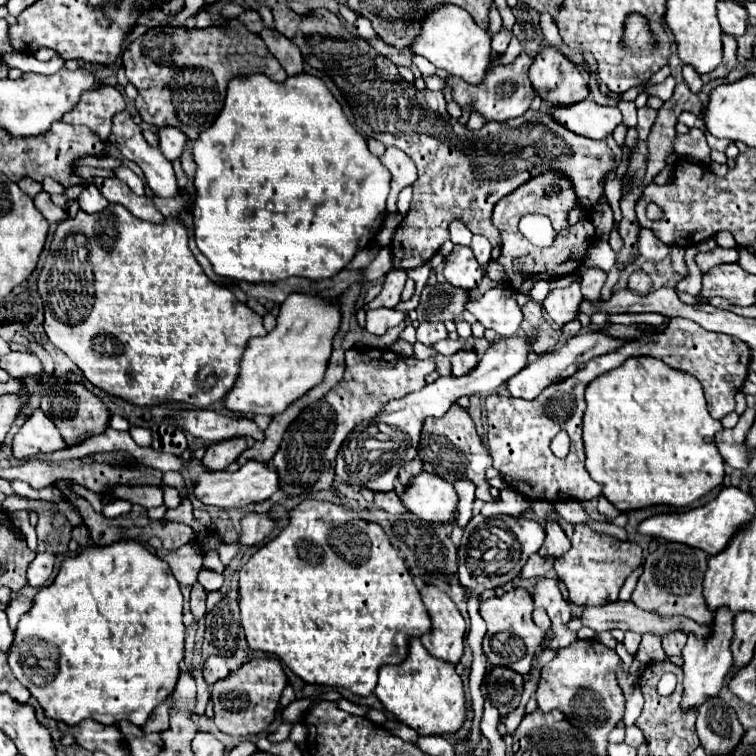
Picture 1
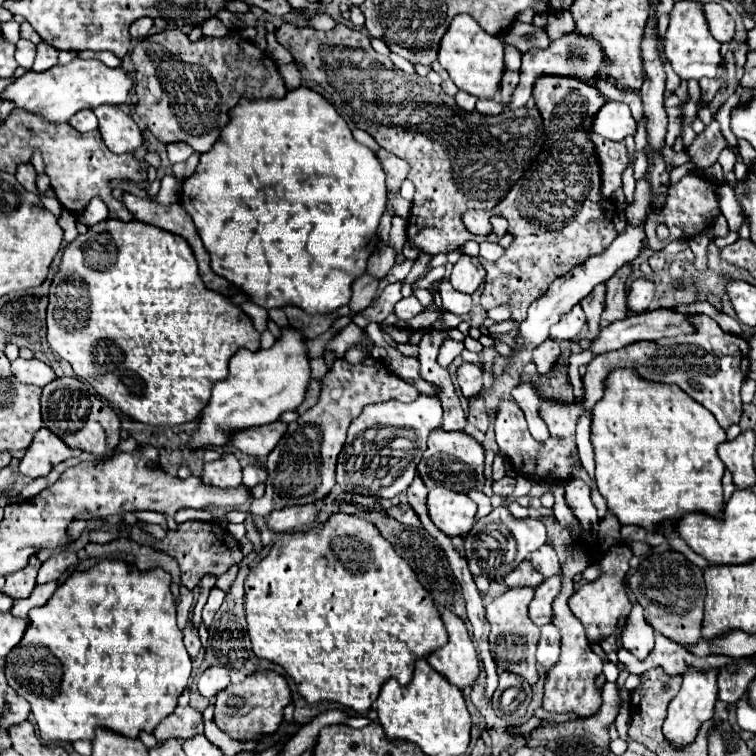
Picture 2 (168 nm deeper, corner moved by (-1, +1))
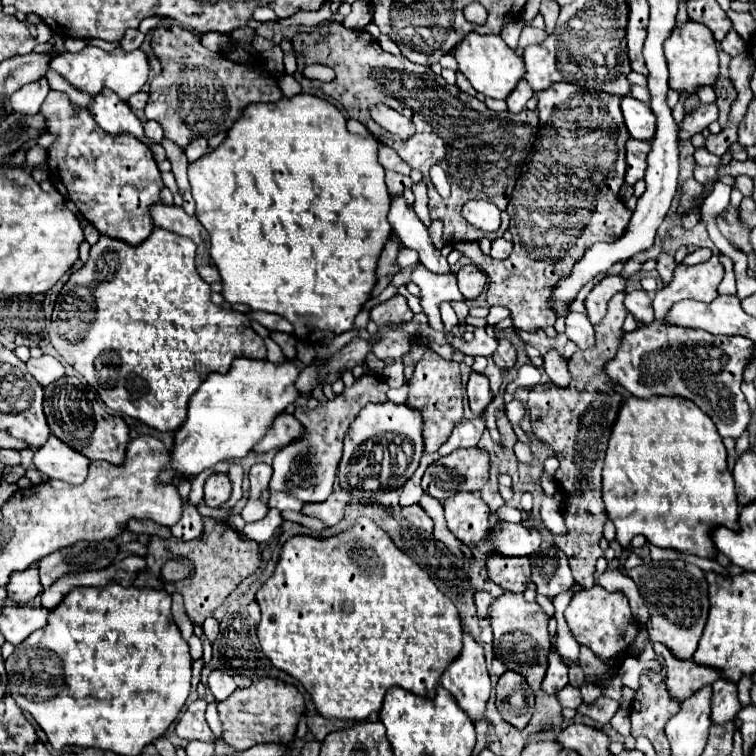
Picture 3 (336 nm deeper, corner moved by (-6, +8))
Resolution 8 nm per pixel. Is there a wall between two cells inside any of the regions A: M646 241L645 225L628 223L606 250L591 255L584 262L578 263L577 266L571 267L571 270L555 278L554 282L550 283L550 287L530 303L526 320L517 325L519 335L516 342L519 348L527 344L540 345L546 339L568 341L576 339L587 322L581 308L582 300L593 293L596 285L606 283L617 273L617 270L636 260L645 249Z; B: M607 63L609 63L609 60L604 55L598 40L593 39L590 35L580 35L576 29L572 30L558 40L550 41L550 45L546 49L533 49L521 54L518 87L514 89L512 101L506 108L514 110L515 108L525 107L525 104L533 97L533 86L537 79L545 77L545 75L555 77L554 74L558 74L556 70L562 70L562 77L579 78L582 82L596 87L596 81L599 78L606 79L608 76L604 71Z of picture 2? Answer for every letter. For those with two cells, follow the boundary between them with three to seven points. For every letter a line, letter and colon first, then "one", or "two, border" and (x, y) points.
A: two, border (580, 305), (574, 306), (549, 330), (549, 338)
B: one

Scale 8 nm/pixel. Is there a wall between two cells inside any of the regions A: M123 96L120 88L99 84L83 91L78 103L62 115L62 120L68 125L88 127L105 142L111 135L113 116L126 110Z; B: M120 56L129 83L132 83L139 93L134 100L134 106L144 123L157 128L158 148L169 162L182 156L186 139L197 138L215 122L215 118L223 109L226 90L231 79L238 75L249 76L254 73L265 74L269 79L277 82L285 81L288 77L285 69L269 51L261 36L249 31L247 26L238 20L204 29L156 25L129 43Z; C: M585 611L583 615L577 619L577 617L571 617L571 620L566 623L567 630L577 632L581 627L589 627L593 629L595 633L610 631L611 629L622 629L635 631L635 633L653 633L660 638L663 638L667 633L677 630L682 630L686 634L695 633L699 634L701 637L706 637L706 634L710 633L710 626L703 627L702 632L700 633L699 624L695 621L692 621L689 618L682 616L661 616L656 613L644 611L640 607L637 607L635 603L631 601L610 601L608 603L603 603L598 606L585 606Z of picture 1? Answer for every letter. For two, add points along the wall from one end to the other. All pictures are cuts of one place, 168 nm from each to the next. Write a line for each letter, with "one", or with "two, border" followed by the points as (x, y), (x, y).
A: one
B: two, border (157, 128), (164, 125), (176, 126), (188, 138)
C: one

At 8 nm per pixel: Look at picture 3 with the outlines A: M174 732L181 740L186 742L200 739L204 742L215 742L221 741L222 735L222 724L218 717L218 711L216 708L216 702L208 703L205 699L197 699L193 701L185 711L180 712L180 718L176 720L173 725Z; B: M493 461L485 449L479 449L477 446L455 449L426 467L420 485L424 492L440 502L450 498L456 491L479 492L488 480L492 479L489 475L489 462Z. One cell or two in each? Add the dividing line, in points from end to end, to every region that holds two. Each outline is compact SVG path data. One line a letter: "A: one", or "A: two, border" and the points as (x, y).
A: two, border (208, 703), (205, 708), (205, 720), (216, 740)
B: one

